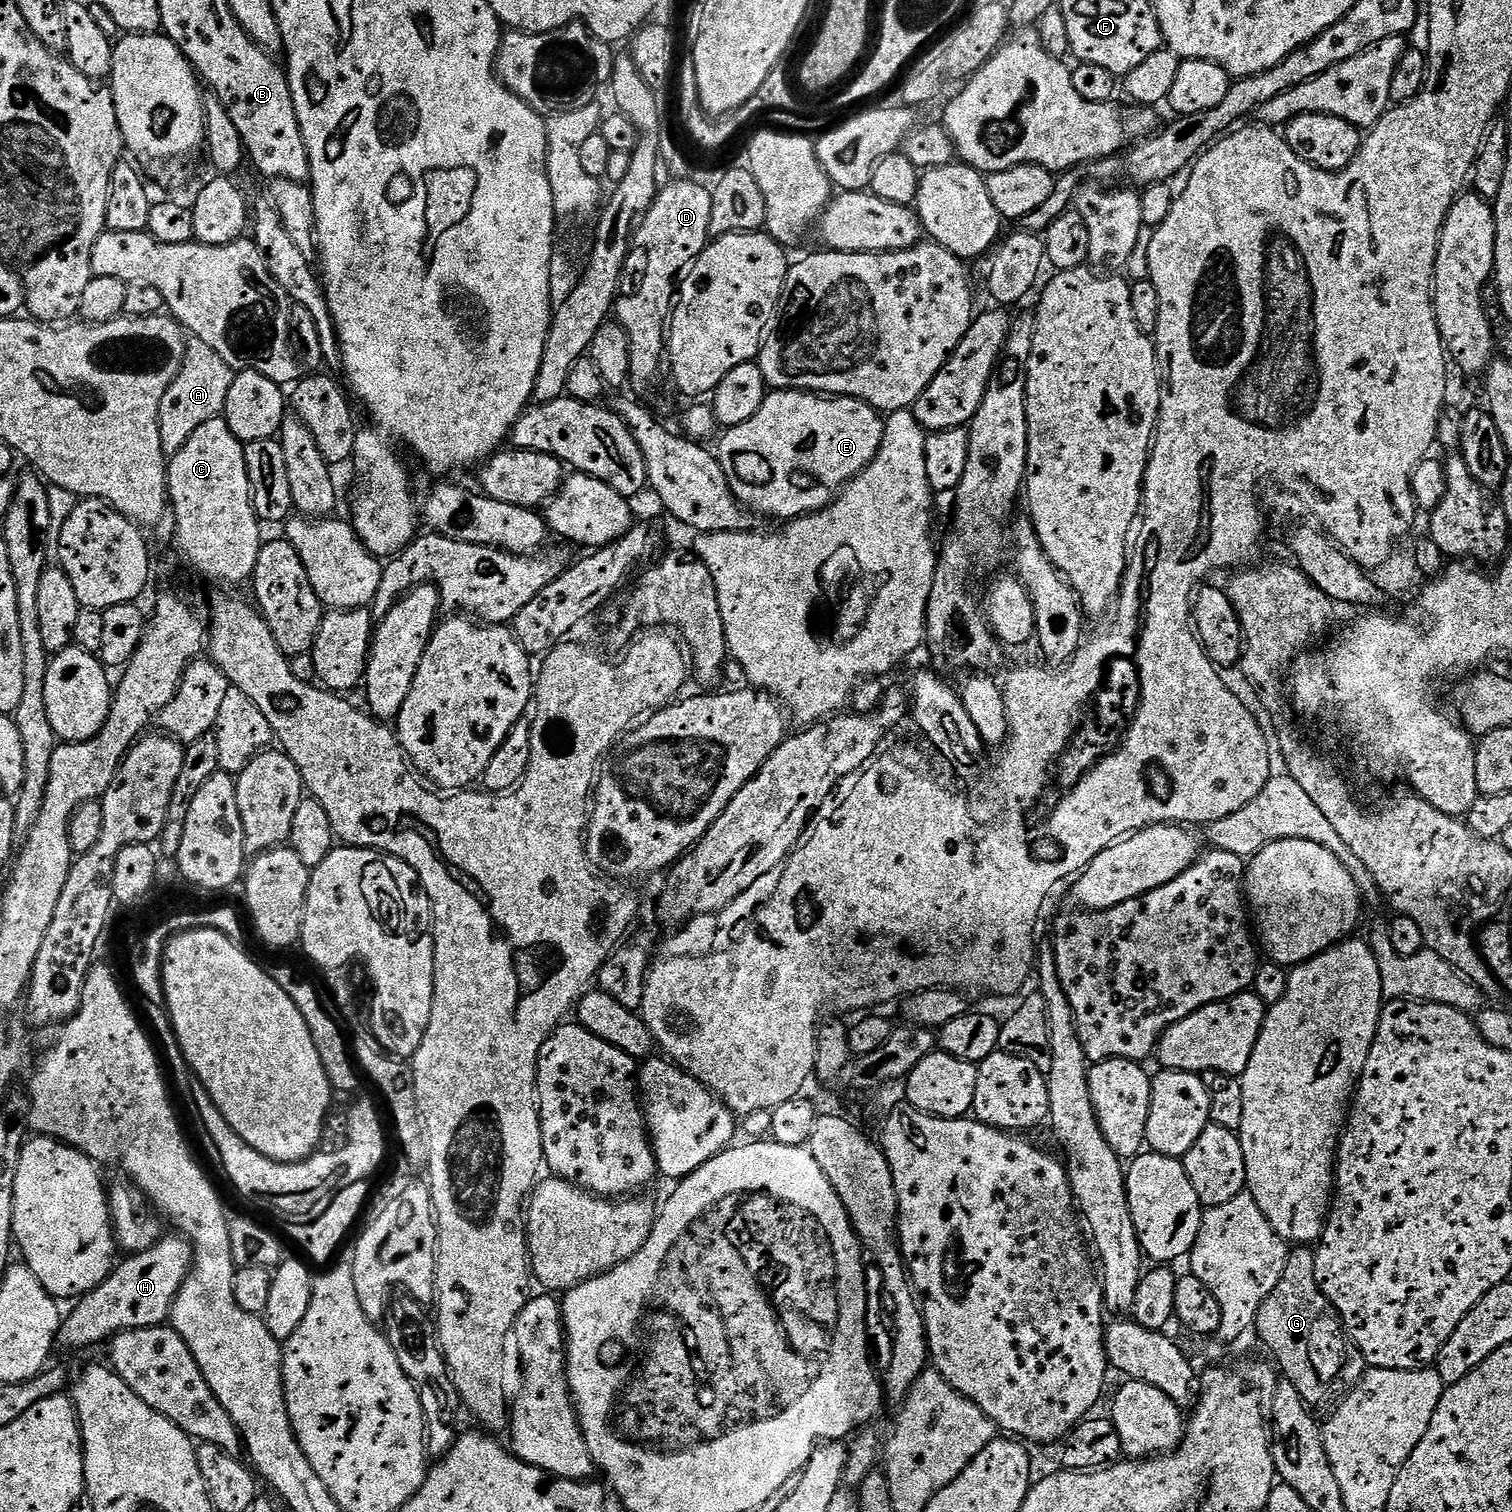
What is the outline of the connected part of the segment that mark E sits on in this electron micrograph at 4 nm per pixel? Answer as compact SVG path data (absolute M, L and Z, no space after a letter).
M772 390L765 395L754 418L727 429L724 437L719 437L718 459L730 490L745 508L751 508L761 517L773 516L779 522L787 522L827 508L849 480L872 465L872 459L882 446L884 422L881 413L865 400L855 400L853 396L829 398L814 392Z

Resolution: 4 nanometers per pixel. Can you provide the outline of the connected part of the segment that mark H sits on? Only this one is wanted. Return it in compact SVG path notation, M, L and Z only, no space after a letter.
M179 1234L171 1235L165 1235L150 1250L133 1252L127 1258L121 1259L113 1267L112 1273L93 1292L79 1297L71 1305L71 1307L73 1306L72 1313L69 1316L67 1313L60 1325L58 1344L61 1349L63 1347L88 1348L91 1344L102 1343L103 1340L104 1343L111 1341L112 1337L120 1332L129 1332L139 1328L158 1328L171 1317L172 1303L175 1302L176 1295L180 1293L180 1287L183 1286L184 1279L188 1276L188 1271L192 1269L194 1263L194 1253L190 1241L185 1240Z

